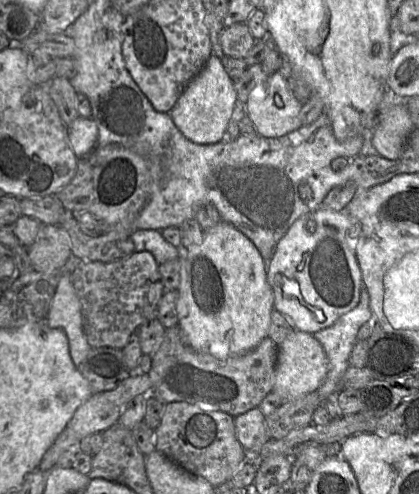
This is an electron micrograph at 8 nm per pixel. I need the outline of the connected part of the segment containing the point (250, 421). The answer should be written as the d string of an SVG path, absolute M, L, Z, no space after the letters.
M255 407L234 417L234 425L236 436L244 450L246 460L252 461L256 465L254 459L258 456L258 452L262 446L270 439L266 426L266 417L258 407Z

